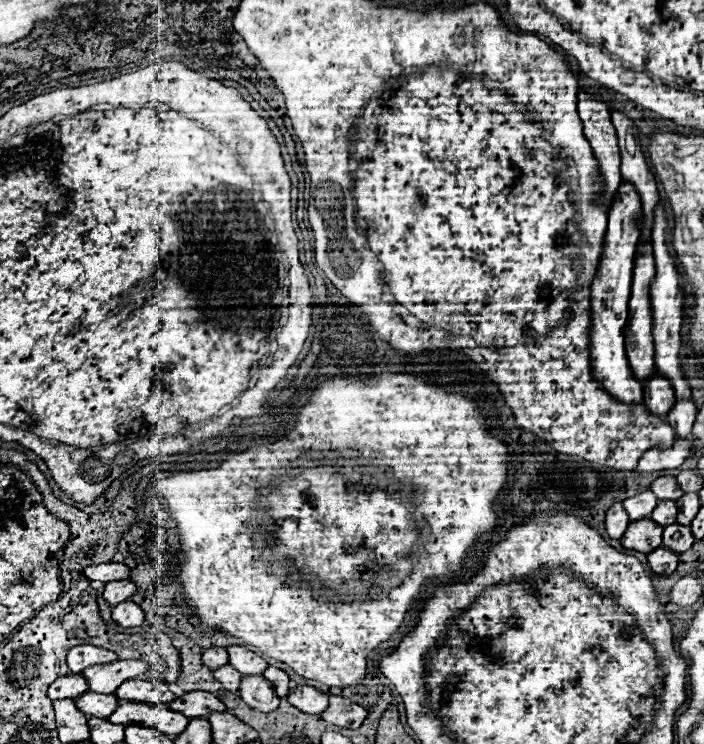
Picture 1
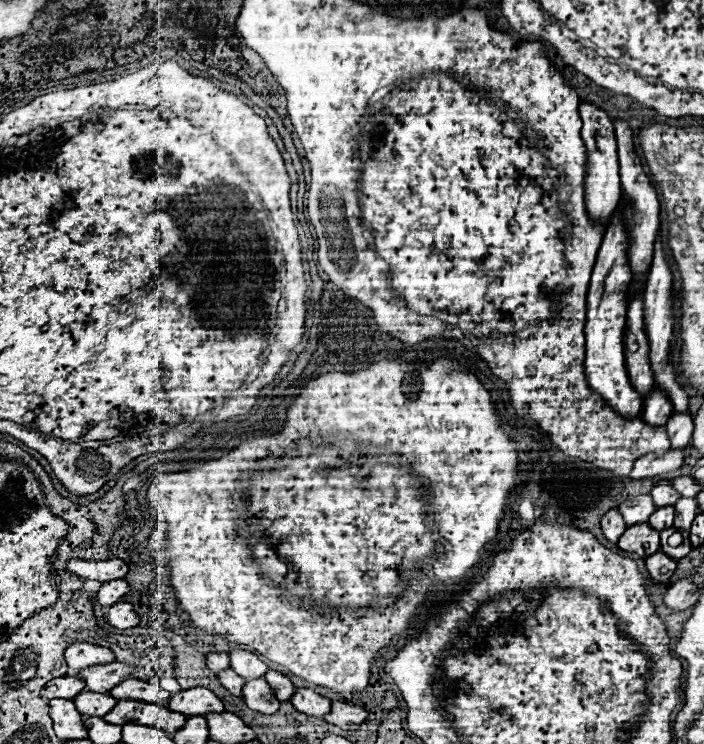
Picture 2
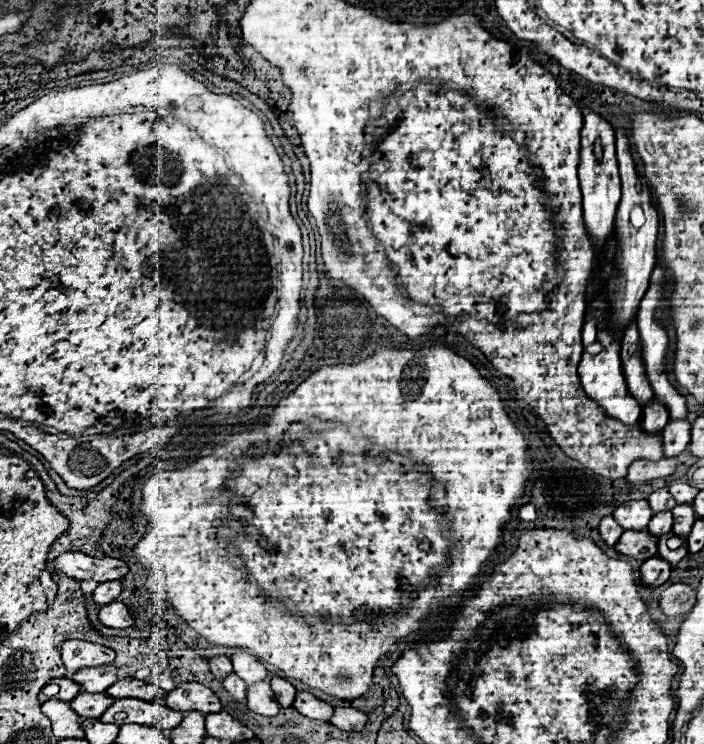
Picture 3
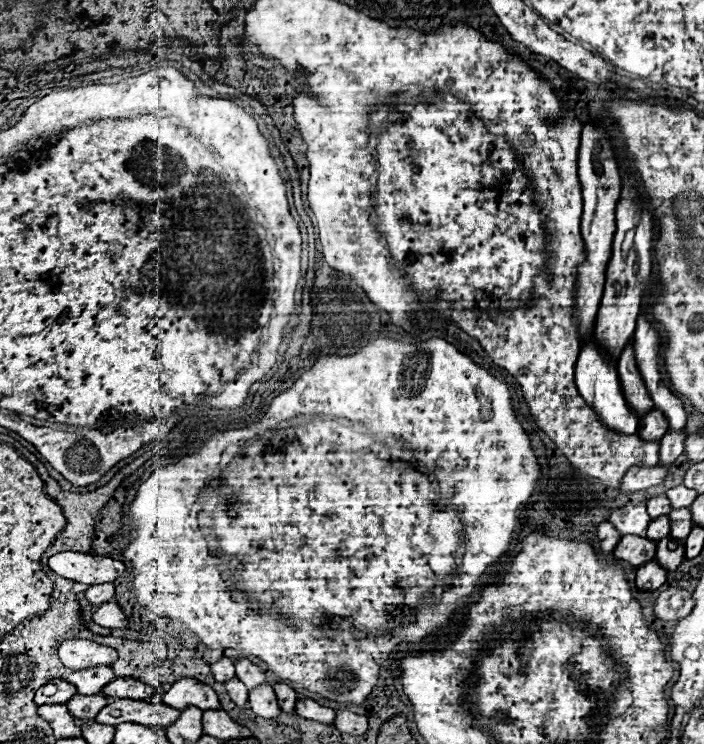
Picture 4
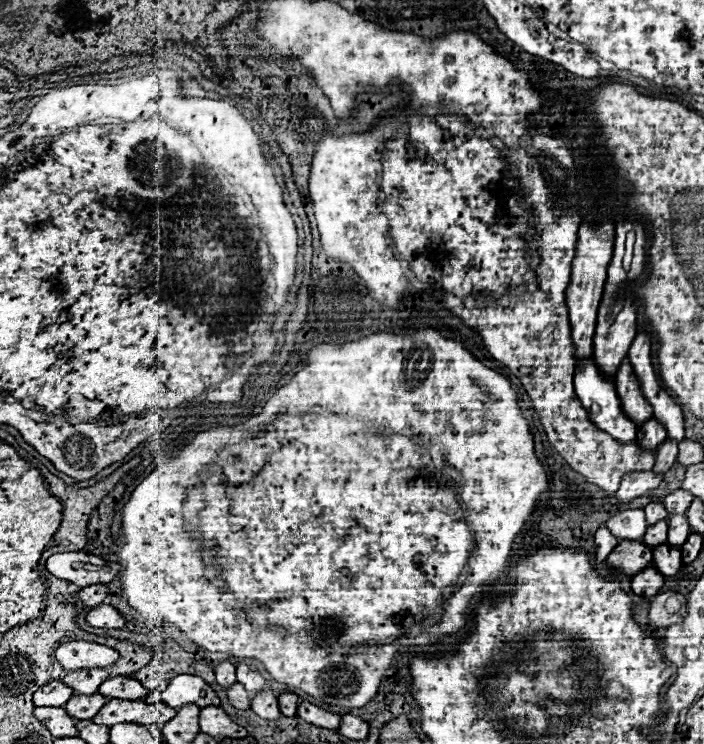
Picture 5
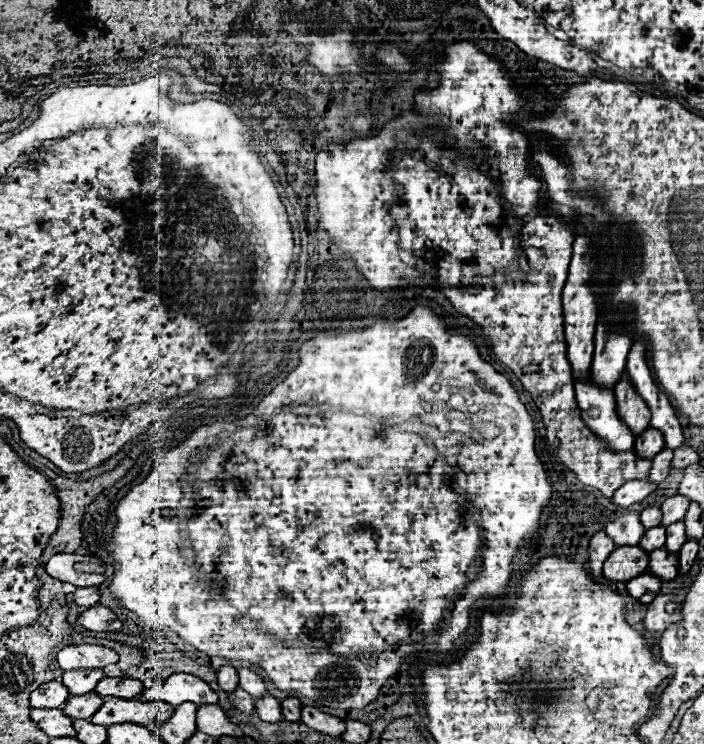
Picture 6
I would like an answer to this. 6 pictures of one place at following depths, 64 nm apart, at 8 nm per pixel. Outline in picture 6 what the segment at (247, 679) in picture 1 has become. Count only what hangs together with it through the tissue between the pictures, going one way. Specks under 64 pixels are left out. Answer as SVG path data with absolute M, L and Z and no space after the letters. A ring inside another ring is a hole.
M262 696L260 700L254 700L256 706L256 714L264 720L264 722L280 722L282 720L282 708L280 702L274 696Z

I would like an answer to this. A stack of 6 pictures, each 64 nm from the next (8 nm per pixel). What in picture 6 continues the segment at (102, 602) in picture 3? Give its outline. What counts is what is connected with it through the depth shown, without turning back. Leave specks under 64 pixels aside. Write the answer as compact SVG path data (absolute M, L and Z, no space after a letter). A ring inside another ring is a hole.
M90 586L90 588L76 588L74 592L74 602L76 606L82 606L82 608L90 608L90 606L96 606L98 604L98 588Z

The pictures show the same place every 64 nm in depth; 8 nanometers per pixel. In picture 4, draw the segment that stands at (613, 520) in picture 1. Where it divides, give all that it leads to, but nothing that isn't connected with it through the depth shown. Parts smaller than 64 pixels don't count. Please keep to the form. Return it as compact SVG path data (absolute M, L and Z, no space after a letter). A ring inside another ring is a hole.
M602 522L598 526L598 540L600 540L602 556L608 556L616 548L616 544L620 542L620 534L616 532L616 528L610 522Z

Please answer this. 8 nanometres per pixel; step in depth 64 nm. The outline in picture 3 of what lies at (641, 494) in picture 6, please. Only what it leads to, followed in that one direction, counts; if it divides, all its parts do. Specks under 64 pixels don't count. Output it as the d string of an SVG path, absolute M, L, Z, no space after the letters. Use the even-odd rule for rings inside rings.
M662 458L658 462L648 462L648 460L636 460L636 464L632 464L632 468L628 468L628 476L626 482L634 488L642 486L644 482L656 480L656 478L664 478L670 476L676 468L676 458Z

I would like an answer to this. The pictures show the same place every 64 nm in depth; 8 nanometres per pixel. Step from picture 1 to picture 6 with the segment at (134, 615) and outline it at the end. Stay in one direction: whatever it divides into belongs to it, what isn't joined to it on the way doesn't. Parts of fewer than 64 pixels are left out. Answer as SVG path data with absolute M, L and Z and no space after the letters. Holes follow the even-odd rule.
M92 606L92 608L84 610L76 622L92 632L114 632L114 630L122 628L122 622L106 606Z

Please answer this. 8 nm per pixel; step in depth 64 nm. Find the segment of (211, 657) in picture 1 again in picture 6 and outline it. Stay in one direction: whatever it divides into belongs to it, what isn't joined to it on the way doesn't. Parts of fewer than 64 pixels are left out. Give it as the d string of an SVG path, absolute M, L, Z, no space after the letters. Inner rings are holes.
M222 666L218 670L218 684L222 690L234 692L234 688L238 688L238 672L232 666Z

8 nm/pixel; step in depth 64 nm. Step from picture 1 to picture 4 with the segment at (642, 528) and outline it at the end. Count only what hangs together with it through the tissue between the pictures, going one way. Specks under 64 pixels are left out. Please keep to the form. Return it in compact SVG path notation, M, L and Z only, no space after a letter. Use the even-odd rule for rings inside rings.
M622 536L622 540L618 542L612 554L616 560L622 560L634 568L640 568L642 564L654 560L656 544L640 536Z

